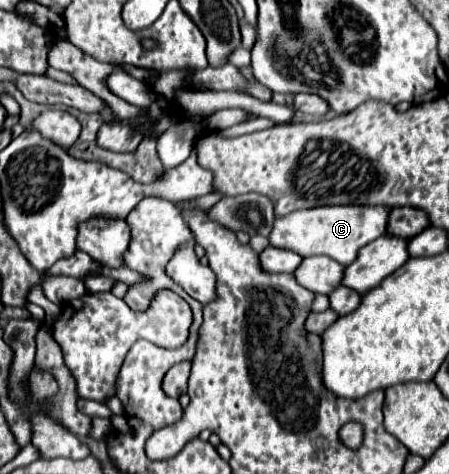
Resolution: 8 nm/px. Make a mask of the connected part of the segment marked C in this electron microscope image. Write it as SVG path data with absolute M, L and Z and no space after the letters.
M321 206L311 210L297 210L283 218L277 218L273 230L269 232L269 244L275 248L297 252L299 256L309 256L309 252L347 252L347 254L325 254L335 262L347 266L357 256L357 250L371 240L385 234L389 210L383 208L363 208L363 206Z

